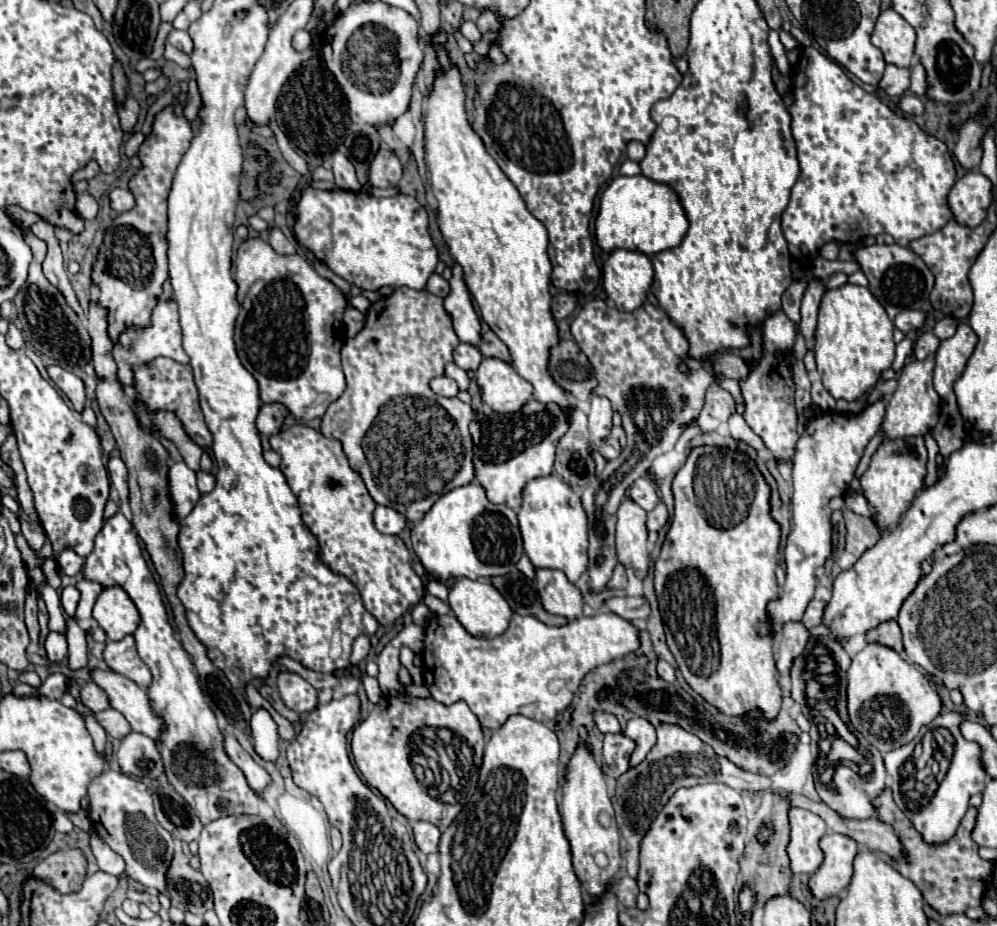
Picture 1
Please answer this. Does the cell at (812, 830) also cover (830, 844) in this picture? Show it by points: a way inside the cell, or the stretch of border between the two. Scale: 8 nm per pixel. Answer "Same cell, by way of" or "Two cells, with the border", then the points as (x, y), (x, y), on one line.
Two cells, with the border (807, 878), (823, 863), (823, 853), (819, 842), (830, 831)

